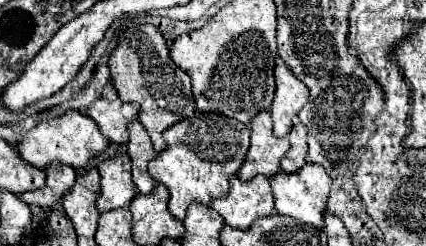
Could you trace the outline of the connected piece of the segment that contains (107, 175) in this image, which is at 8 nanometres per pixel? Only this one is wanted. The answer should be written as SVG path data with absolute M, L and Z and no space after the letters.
M127 153L103 161L97 169L101 175L101 193L97 199L99 213L107 209L127 207L137 195L135 185L131 181L131 161Z

